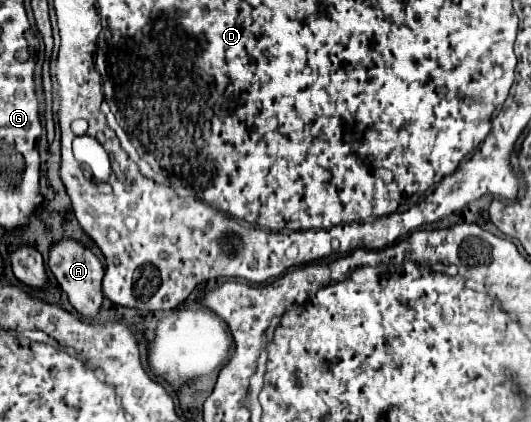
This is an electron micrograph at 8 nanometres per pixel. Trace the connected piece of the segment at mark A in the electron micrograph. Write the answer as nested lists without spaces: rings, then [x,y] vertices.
[[[61,238],[53,242],[49,250],[49,270],[57,278],[59,286],[63,292],[69,296],[71,306],[83,314],[83,316],[95,316],[101,308],[103,302],[103,292],[101,292],[101,280],[103,280],[103,262],[99,256],[95,256],[85,244],[73,240],[73,238]]]

